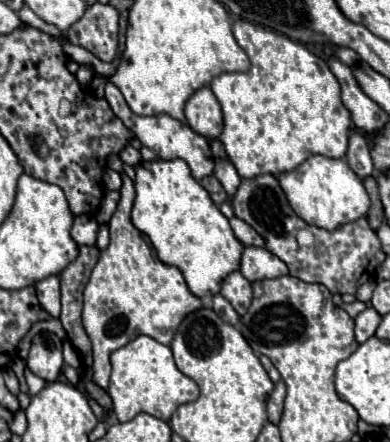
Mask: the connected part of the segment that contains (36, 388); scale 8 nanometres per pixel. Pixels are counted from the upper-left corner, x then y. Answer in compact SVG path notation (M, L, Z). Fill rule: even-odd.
M24 368L24 378L26 378L26 384L28 384L28 388L30 388L30 396L34 396L34 394L38 394L44 386L46 386L46 382L40 378L40 376L34 376L28 368Z

